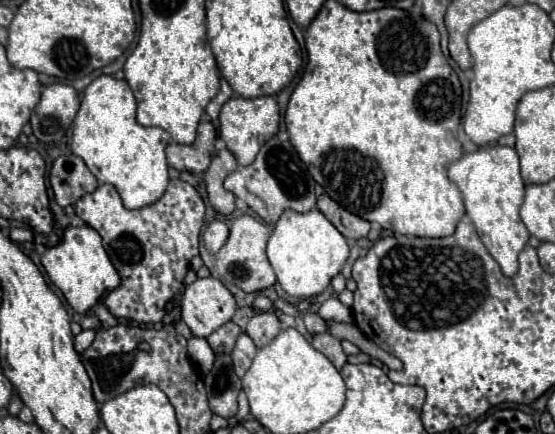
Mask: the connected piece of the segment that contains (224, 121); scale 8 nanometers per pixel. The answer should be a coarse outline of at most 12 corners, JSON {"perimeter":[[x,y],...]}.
{"perimeter":[[232,97],[220,137],[240,165],[278,133],[274,97]]}

